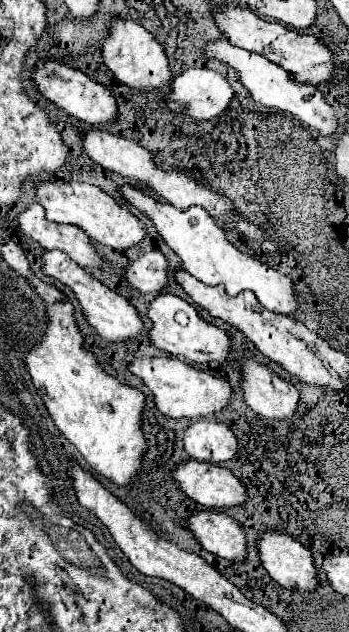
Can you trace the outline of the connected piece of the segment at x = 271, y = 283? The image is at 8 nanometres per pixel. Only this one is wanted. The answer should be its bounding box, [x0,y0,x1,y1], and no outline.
[119,184,299,316]

